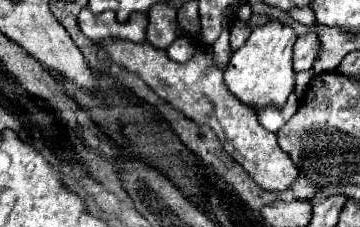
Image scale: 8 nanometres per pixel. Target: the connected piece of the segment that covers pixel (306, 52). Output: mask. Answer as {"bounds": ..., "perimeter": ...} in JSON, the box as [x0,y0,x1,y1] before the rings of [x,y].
{"bounds":[294,32,320,70],"perimeter":[[[308,32],[298,36],[294,44],[294,70],[312,70],[312,64],[316,60],[316,52],[320,52],[320,44],[316,44],[316,34]]]}

